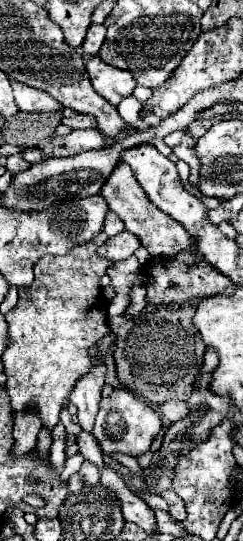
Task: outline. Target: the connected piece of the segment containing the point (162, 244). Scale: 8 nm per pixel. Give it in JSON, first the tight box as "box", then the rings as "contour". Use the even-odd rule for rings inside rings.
{"box":[100,161,192,257],"contour":[[[122,161],[122,163],[118,163],[118,167],[114,167],[114,171],[110,173],[110,179],[106,179],[100,195],[106,199],[108,207],[124,221],[126,229],[140,239],[140,243],[148,249],[148,253],[152,257],[156,257],[156,255],[170,257],[170,255],[176,255],[190,247],[190,241],[192,241],[190,233],[178,221],[174,221],[172,217],[168,217],[166,213],[162,213],[158,207],[154,207],[150,203],[150,199],[142,191],[142,187],[136,181],[128,163]]]}

